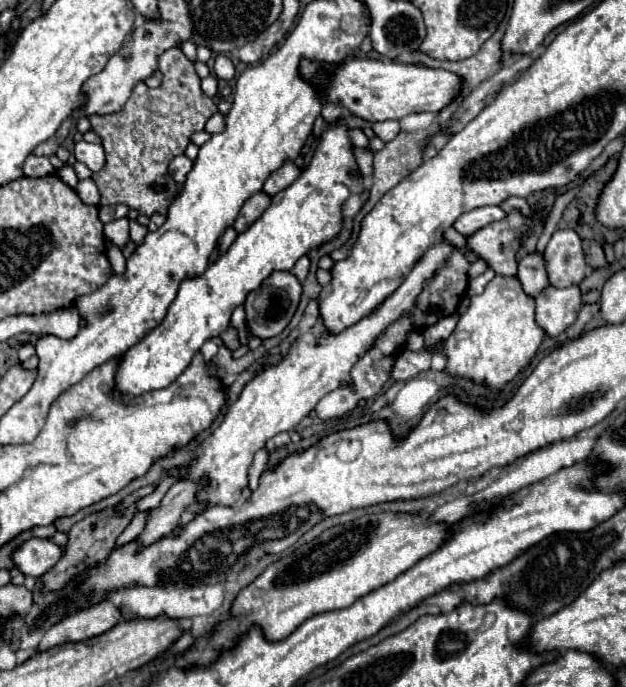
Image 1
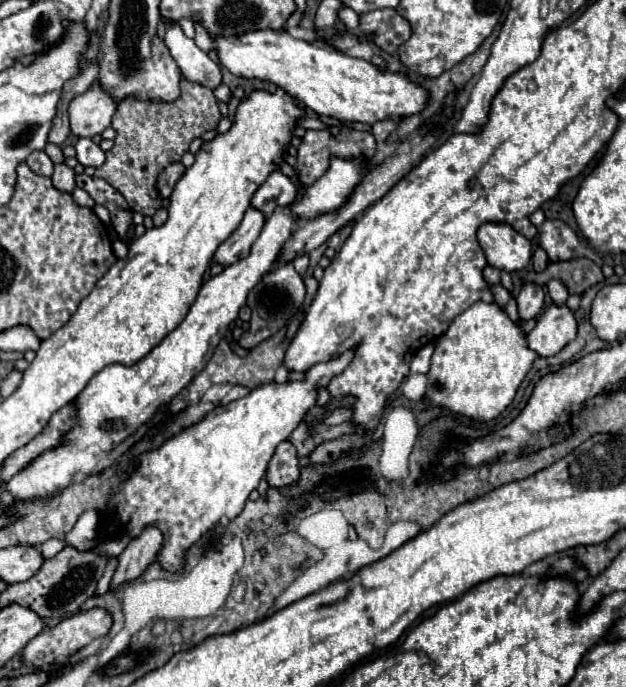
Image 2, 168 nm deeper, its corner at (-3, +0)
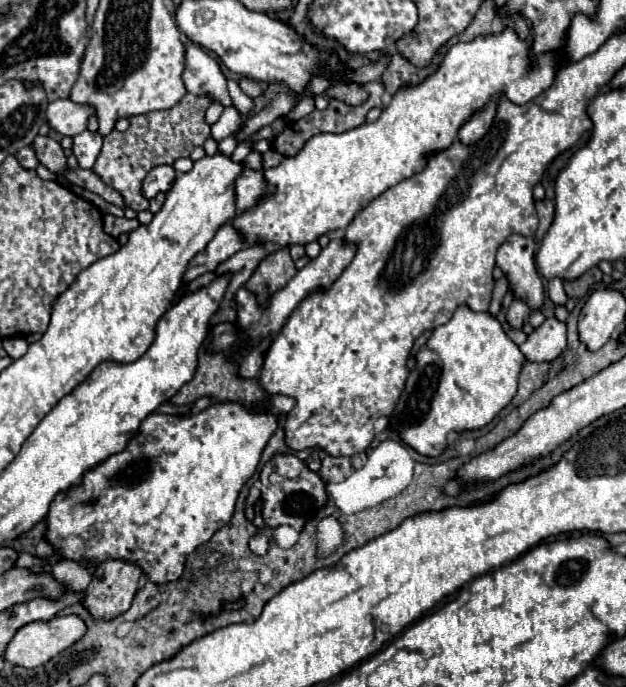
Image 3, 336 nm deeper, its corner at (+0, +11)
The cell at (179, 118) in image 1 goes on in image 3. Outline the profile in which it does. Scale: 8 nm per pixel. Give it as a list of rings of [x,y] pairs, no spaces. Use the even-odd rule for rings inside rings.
[[[186,92],[182,100],[168,110],[132,116],[128,132],[112,130],[104,138],[102,152],[92,170],[108,186],[116,188],[124,196],[128,208],[136,212],[146,210],[150,202],[142,194],[144,176],[158,164],[172,164],[178,158],[176,152],[192,152],[196,146],[204,144],[204,140],[210,136],[210,124],[204,118],[210,104],[210,96],[192,96],[190,92]]]

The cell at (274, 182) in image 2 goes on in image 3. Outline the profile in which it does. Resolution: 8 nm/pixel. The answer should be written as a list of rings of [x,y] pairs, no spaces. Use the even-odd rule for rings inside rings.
[[[244,168],[236,178],[236,210],[244,212],[244,208],[252,208],[264,192],[268,192],[268,184],[264,184],[264,170]]]

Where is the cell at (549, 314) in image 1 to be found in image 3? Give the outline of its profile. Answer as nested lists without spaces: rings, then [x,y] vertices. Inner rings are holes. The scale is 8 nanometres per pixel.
[[[546,318],[542,326],[534,328],[532,334],[528,334],[526,342],[520,346],[522,354],[528,360],[554,360],[562,350],[566,348],[566,322],[560,322],[558,318]]]

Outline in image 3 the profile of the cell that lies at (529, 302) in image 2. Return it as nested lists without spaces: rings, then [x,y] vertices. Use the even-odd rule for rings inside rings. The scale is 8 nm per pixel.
[[[514,298],[512,304],[510,304],[510,308],[508,308],[508,316],[506,316],[508,322],[510,322],[510,326],[520,330],[528,322],[528,316],[530,316],[528,304],[524,304],[524,300],[520,300],[520,298]]]

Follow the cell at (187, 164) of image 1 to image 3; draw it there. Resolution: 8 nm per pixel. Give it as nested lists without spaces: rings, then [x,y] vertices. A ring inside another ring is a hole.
[[[168,164],[156,166],[144,178],[144,190],[142,190],[142,194],[150,200],[158,192],[168,192],[170,186],[172,186],[172,182],[174,182],[174,178],[176,178],[176,170],[172,166],[168,166]]]

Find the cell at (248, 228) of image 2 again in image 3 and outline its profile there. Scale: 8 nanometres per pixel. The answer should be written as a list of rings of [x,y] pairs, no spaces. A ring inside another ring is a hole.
[[[224,224],[216,232],[216,236],[208,242],[208,246],[192,258],[192,262],[188,264],[188,270],[184,274],[184,282],[190,282],[204,272],[216,270],[216,266],[220,266],[224,260],[228,260],[232,254],[236,254],[242,246],[244,246],[244,240],[240,240],[240,236],[236,236],[236,228],[232,228],[232,224]]]

